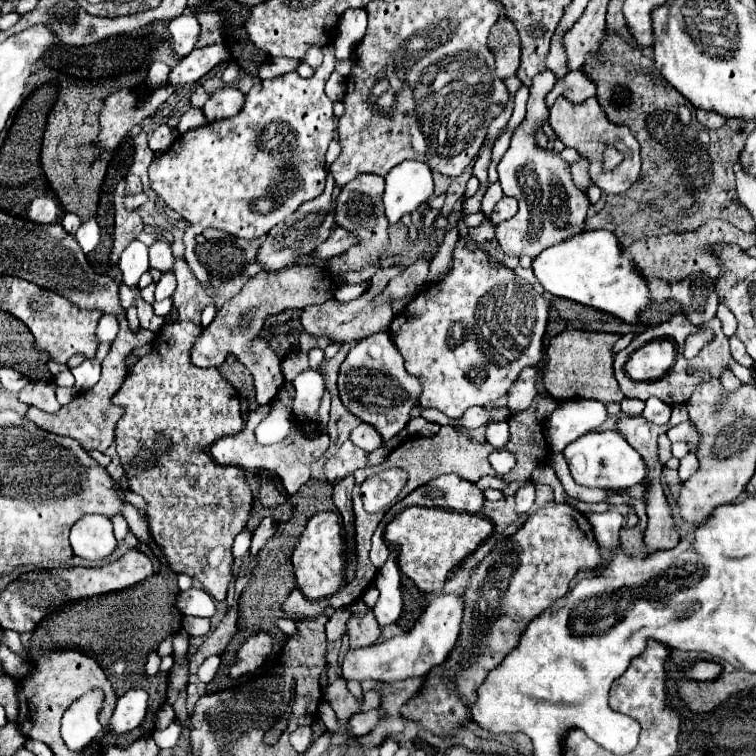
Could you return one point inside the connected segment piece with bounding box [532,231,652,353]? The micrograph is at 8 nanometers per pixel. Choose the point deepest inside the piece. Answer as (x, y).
(590, 268)

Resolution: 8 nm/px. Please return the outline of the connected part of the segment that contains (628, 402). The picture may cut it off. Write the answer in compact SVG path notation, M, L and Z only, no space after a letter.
M624 399L620 405L622 405L624 415L640 415L644 409L644 403L638 399Z

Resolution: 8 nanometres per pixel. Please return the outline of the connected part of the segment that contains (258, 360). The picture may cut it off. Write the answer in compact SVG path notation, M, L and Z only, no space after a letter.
M296 265L290 269L284 269L284 271L274 271L274 273L260 271L256 277L248 279L246 285L242 287L242 291L234 299L224 303L222 309L214 317L212 325L238 325L238 327L230 329L234 335L238 335L236 351L230 351L230 354L232 353L239 359L252 373L258 405L270 403L278 395L278 391L284 387L284 377L280 375L280 359L272 351L272 347L264 339L258 337L258 333L260 333L266 317L272 313L280 313L288 307L306 309L310 305L320 305L320 303L328 301L334 295L334 285L328 283L322 277L322 273L324 271L320 267L296 267Z

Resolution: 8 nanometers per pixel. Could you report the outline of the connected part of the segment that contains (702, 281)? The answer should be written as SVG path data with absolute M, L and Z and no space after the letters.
M686 277L682 281L660 281L670 287L670 299L680 303L682 315L700 327L704 321L716 317L718 295L714 279L710 277Z

